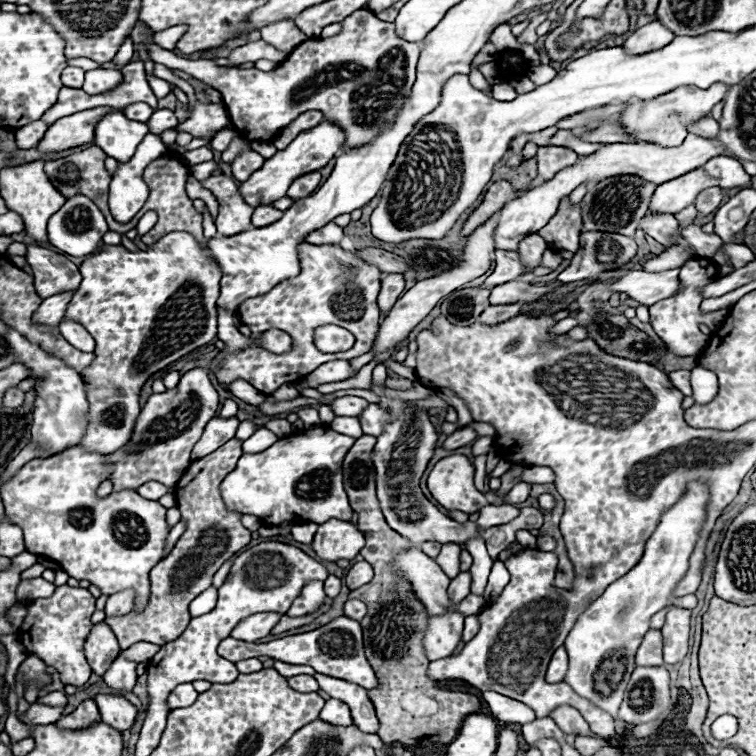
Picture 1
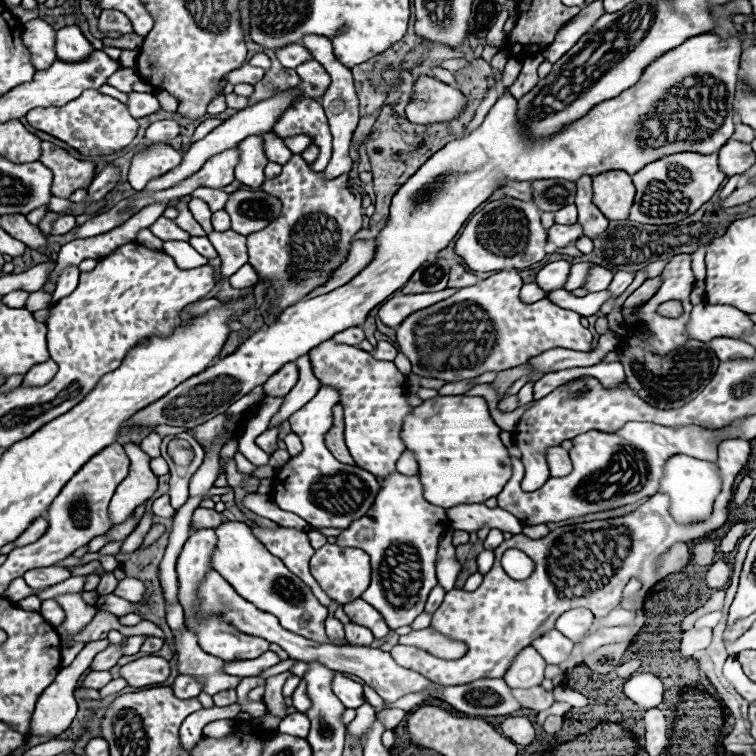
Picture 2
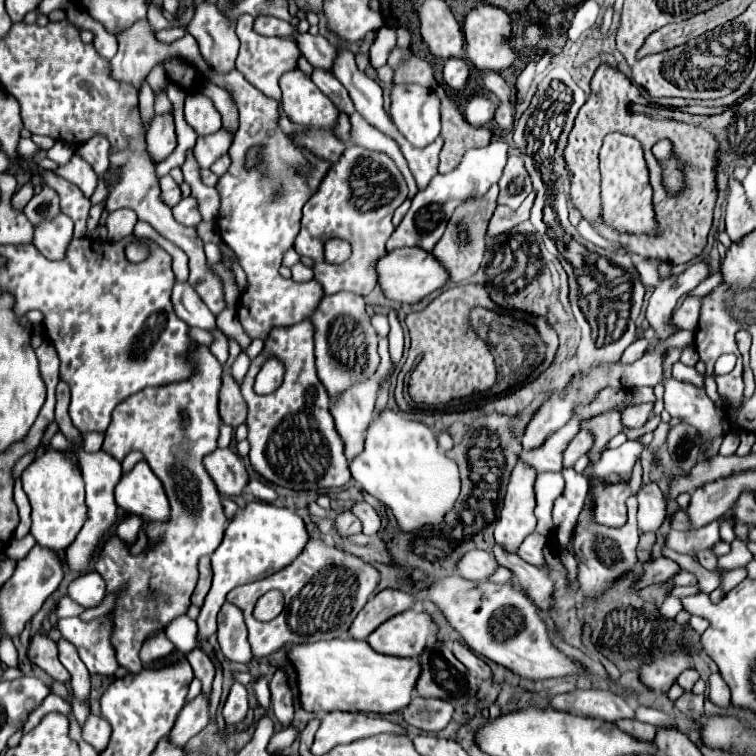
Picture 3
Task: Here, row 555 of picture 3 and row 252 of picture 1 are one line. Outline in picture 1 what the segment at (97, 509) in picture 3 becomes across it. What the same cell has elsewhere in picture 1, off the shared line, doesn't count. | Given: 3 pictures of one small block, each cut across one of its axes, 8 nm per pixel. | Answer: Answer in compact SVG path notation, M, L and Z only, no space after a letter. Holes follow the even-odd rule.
M76 194L74 198L68 198L66 204L48 222L50 244L54 244L58 250L62 250L70 256L76 256L76 258L94 254L106 232L108 232L108 224L106 224L104 214L98 210L98 206L90 198L86 198L82 194Z

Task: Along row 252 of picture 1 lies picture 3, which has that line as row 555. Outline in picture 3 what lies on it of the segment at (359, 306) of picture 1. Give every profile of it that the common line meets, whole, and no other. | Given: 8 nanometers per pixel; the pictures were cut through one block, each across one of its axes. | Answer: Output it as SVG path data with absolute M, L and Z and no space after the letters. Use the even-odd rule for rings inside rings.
M310 538L306 548L300 552L300 556L286 566L286 570L280 570L264 580L256 580L250 584L242 584L234 588L228 594L228 602L238 606L244 612L246 626L248 626L248 642L252 648L252 654L256 658L268 656L282 646L300 644L300 642L316 642L316 640L330 640L336 638L338 632L344 632L350 628L356 614L364 608L370 594L376 590L380 582L380 572L370 562L342 552L336 546L326 544L320 538ZM316 576L316 598L296 598L300 590ZM268 590L282 590L284 594L284 612L278 614L270 622L258 622L252 616L252 608L256 606L258 598L264 596Z

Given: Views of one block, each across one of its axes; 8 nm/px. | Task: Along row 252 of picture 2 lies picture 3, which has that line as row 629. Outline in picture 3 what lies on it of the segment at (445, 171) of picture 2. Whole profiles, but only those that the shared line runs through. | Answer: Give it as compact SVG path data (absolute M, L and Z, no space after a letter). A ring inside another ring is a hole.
M406 610L378 626L378 630L368 636L368 644L386 656L416 658L426 648L426 638L432 628L434 622L426 612Z

